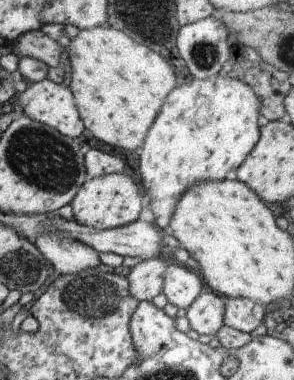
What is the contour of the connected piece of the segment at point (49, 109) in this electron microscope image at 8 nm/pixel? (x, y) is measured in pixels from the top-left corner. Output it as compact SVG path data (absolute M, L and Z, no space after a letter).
M48 79L31 84L26 91L19 92L18 104L29 119L52 127L64 136L77 139L87 134L72 91L64 84Z

